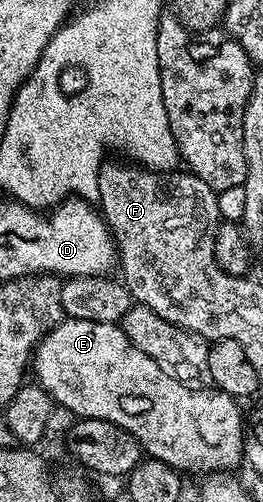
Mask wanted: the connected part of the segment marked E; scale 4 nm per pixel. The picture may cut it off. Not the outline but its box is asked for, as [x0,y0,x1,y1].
[32,318,244,477]

